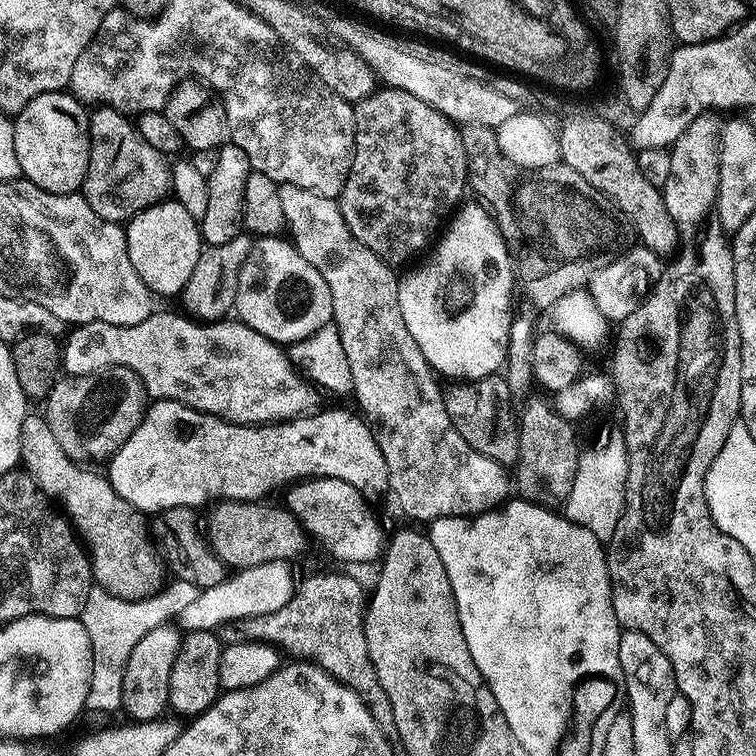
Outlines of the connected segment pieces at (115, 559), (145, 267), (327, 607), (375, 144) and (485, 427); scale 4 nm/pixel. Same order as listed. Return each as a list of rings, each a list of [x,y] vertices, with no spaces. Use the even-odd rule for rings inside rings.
[[[29,414],[22,422],[20,435],[20,464],[23,471],[34,478],[34,482],[45,496],[51,498],[66,513],[67,519],[74,525],[75,531],[82,537],[86,551],[92,562],[92,575],[99,587],[105,588],[123,600],[144,600],[147,596],[155,596],[166,584],[166,560],[163,555],[157,554],[158,548],[152,545],[148,537],[148,524],[145,513],[142,513],[126,498],[122,498],[108,481],[107,475],[91,472],[91,467],[81,466],[77,461],[71,460],[58,446],[58,438],[54,438],[54,430],[50,430],[47,419],[43,415]]]
[[[175,198],[161,200],[160,203],[142,210],[127,221],[128,253],[138,278],[157,297],[179,297],[184,291],[194,266],[202,251],[202,237],[198,221],[185,210]]]
[[[324,572],[321,576],[308,576],[304,581],[302,579],[295,585],[295,592],[286,606],[282,606],[280,610],[275,610],[275,612],[270,614],[262,614],[260,617],[248,617],[248,624],[244,624],[244,632],[248,632],[248,636],[254,636],[259,643],[270,644],[273,648],[279,650],[281,653],[287,654],[289,652],[289,657],[295,658],[300,662],[307,662],[311,656],[316,656],[316,652],[320,652],[320,660],[324,660],[324,671],[328,675],[333,676],[335,680],[340,681],[340,683],[347,686],[347,688],[352,688],[359,696],[363,696],[364,704],[370,710],[372,717],[378,722],[378,726],[382,730],[382,734],[389,738],[395,737],[396,727],[394,726],[394,714],[392,713],[392,707],[390,706],[390,698],[386,694],[386,690],[382,688],[376,688],[376,683],[378,682],[378,674],[374,670],[374,662],[370,662],[370,650],[366,646],[366,634],[364,633],[364,614],[366,611],[366,588],[359,584],[352,576],[339,576],[336,572]]]
[[[380,86],[366,99],[355,101],[354,107],[356,149],[352,151],[350,174],[338,197],[342,218],[346,218],[350,234],[354,234],[362,246],[383,256],[390,266],[404,264],[408,256],[423,253],[433,243],[438,229],[465,199],[464,188],[466,192],[470,177],[464,137],[461,129],[434,110],[434,106],[422,102],[422,98],[414,98],[414,94],[406,94],[406,90]]]
[[[503,375],[487,376],[481,380],[452,382],[443,389],[446,414],[450,414],[452,428],[466,438],[478,454],[486,454],[494,462],[505,466],[515,465],[520,449],[520,430],[513,414],[514,401]]]

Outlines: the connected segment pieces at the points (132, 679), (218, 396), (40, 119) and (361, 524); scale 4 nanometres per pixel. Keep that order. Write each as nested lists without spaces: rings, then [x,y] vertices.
[[[171,623],[158,626],[130,650],[130,662],[122,674],[123,715],[129,721],[158,720],[165,715],[168,708],[168,691],[170,690],[170,670],[174,670],[174,658],[178,658],[182,632]]]
[[[156,310],[142,322],[125,328],[114,326],[114,322],[90,322],[73,327],[72,334],[62,344],[63,371],[69,376],[81,376],[103,368],[129,368],[138,374],[145,393],[153,401],[173,400],[199,412],[221,416],[230,424],[279,424],[311,413],[317,407],[317,389],[301,375],[287,351],[276,341],[258,334],[258,330],[236,318],[197,322],[177,312]]]
[[[67,91],[38,94],[24,109],[15,113],[12,129],[14,130],[14,150],[18,154],[18,162],[23,179],[34,182],[42,190],[59,196],[71,196],[79,193],[84,187],[88,159],[90,158],[90,142],[88,141],[88,122],[90,116],[85,105]]]
[[[321,476],[310,480],[301,480],[287,489],[288,501],[286,507],[289,512],[296,515],[301,526],[311,534],[311,537],[321,540],[326,547],[332,551],[332,556],[336,560],[345,560],[348,564],[368,564],[371,560],[379,561],[383,557],[386,547],[386,532],[380,525],[378,517],[372,513],[369,501],[350,482],[342,482],[342,478],[330,478]]]

